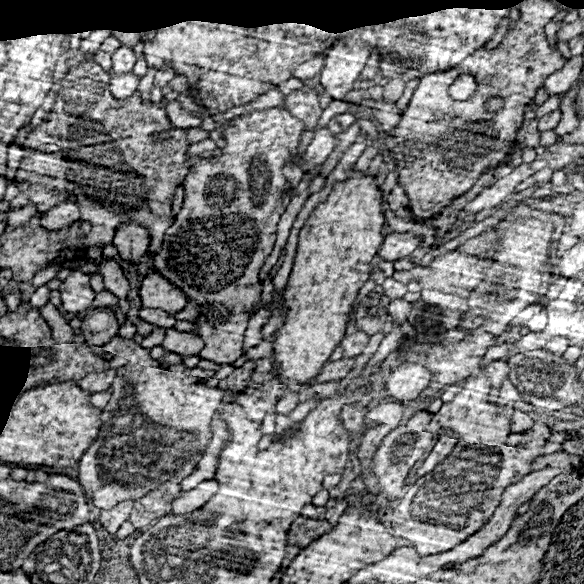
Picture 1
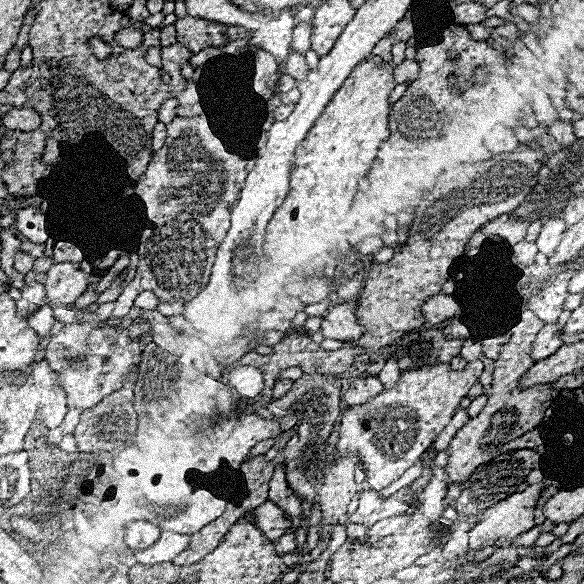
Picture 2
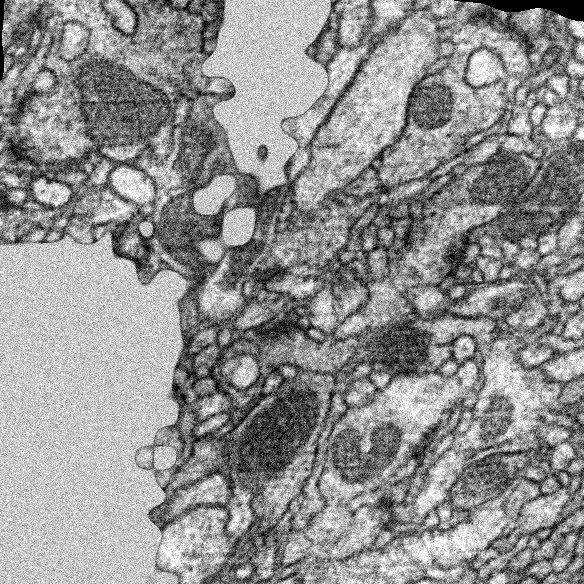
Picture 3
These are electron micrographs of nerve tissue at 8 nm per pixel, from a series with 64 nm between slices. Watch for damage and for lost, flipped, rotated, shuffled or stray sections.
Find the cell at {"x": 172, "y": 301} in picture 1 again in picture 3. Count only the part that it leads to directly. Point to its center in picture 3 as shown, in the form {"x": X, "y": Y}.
{"x": 133, "y": 183}

